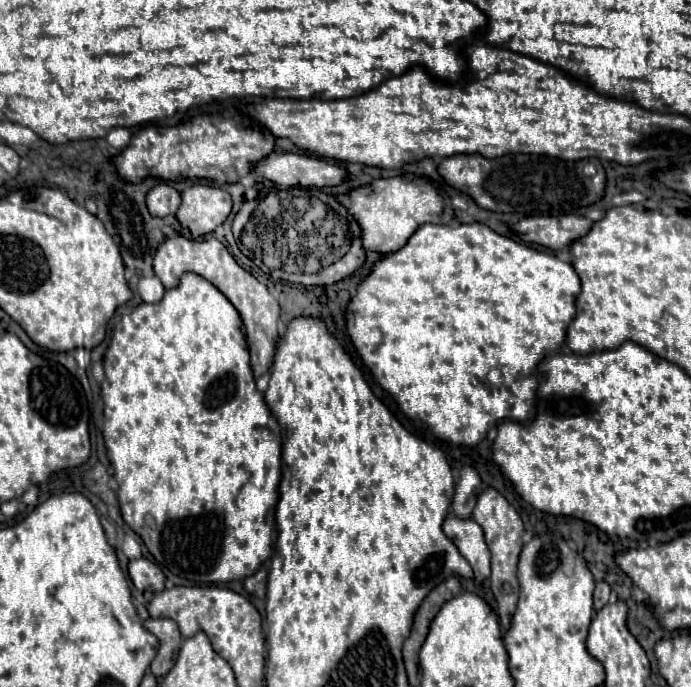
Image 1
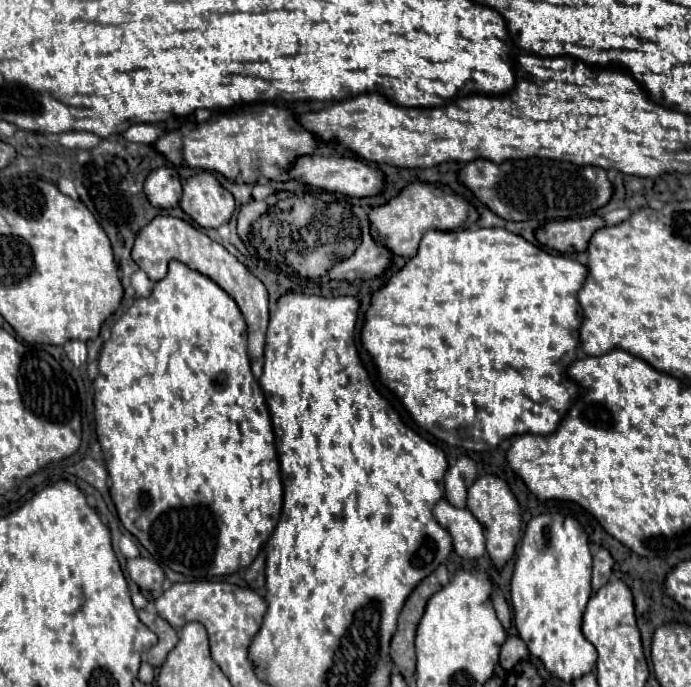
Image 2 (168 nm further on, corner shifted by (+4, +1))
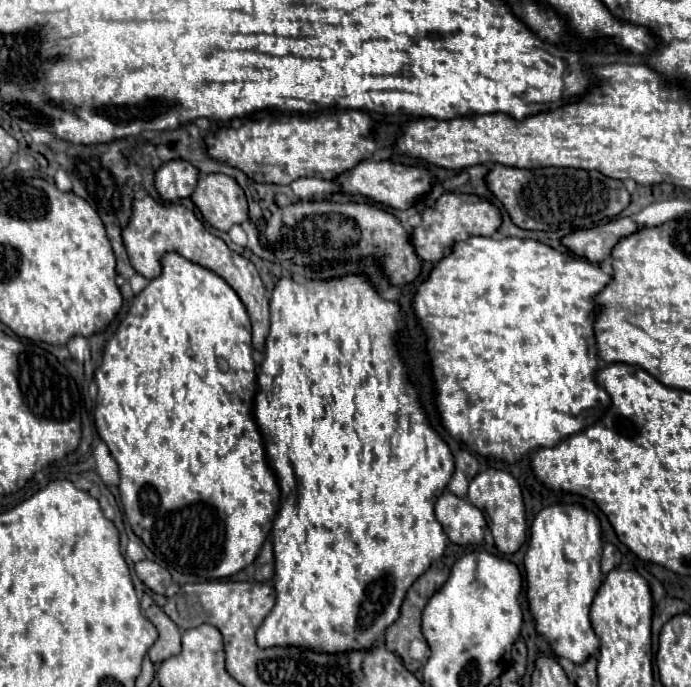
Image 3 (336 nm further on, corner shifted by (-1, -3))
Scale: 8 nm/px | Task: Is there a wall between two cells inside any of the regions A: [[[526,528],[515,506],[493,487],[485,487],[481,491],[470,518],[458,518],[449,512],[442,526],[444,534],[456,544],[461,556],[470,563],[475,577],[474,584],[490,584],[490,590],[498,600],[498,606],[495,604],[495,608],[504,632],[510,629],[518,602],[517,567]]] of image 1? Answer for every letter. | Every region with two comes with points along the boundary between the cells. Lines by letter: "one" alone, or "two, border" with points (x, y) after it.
A: two, border (470, 517), (483, 531), (484, 541), (490, 553), (490, 574), (487, 582)

